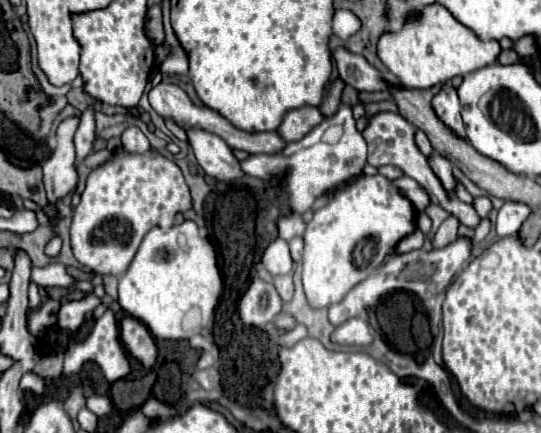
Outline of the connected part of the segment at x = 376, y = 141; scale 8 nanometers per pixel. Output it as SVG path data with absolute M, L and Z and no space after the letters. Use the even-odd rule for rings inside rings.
M378 113L376 117L370 119L368 127L362 131L366 143L368 143L368 163L374 165L374 167L380 167L380 165L396 165L400 167L408 177L416 179L430 195L432 203L440 205L442 209L446 209L448 213L456 215L466 227L470 229L476 229L476 223L480 223L480 217L478 213L474 211L472 205L468 203L462 203L458 197L448 197L448 193L444 191L442 183L438 181L438 177L432 173L430 165L428 165L428 159L420 153L420 149L416 147L416 141L414 141L414 135L416 135L416 129L400 115L400 113Z

